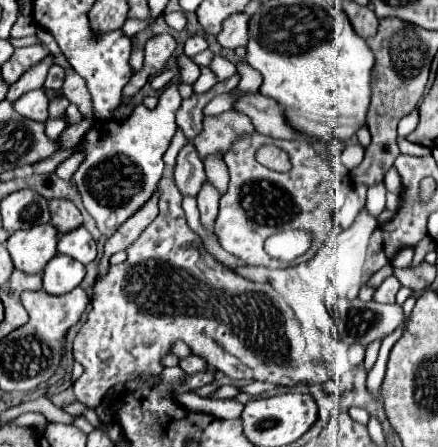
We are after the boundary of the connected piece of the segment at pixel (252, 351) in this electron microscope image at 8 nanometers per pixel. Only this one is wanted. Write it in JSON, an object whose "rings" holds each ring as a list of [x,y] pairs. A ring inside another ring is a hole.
{"rings":[[[171,177],[161,179],[159,215],[139,235],[139,239],[127,247],[127,261],[109,265],[107,275],[99,277],[93,285],[91,311],[87,321],[79,329],[73,341],[75,361],[83,365],[83,375],[73,385],[77,399],[87,407],[99,407],[107,391],[119,383],[129,383],[139,375],[151,373],[161,375],[163,357],[171,353],[175,341],[187,343],[195,355],[209,361],[211,367],[223,371],[231,379],[269,381],[275,385],[297,385],[297,383],[325,383],[333,377],[327,345],[323,343],[293,343],[291,325],[293,309],[281,295],[267,283],[253,283],[217,263],[207,251],[203,251],[201,237],[189,229],[185,211],[181,209],[181,193]],[[161,245],[173,245],[169,251],[161,251]]]}

